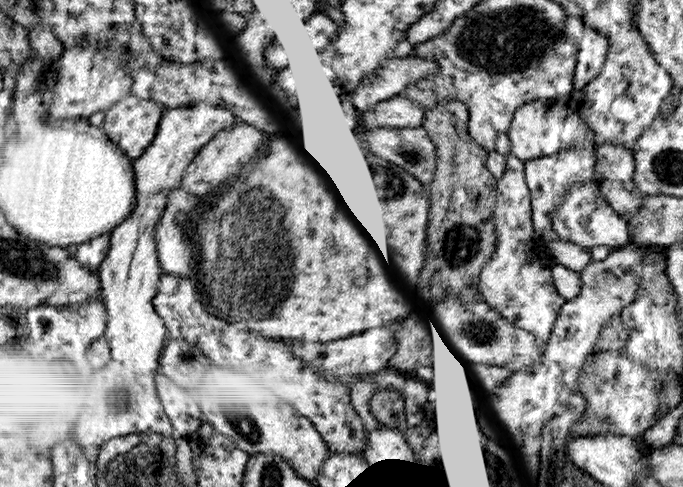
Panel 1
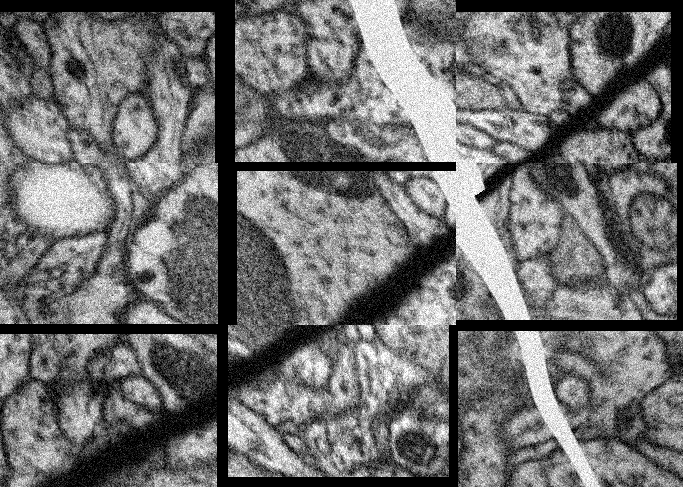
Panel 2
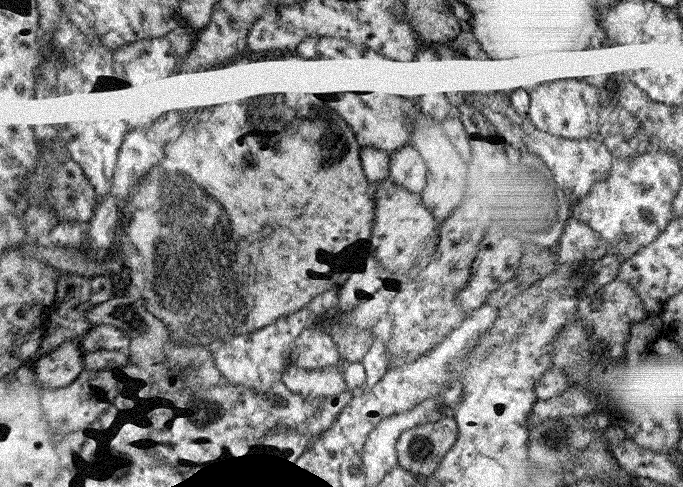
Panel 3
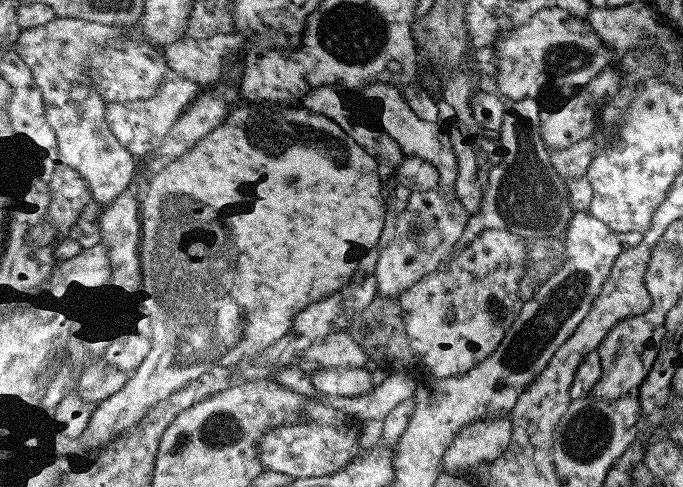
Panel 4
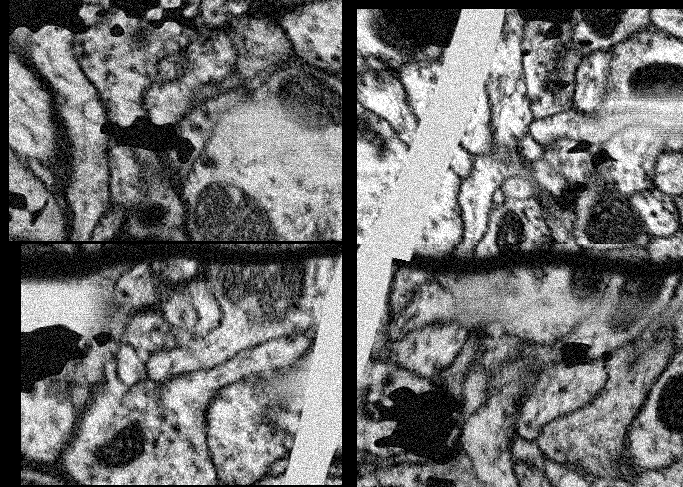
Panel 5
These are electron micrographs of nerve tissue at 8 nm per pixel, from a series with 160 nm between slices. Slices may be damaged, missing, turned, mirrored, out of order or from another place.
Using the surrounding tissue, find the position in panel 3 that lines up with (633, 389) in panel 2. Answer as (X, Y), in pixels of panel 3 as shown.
(599, 388)

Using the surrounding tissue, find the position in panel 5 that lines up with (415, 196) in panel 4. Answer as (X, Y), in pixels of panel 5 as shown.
(490, 216)

